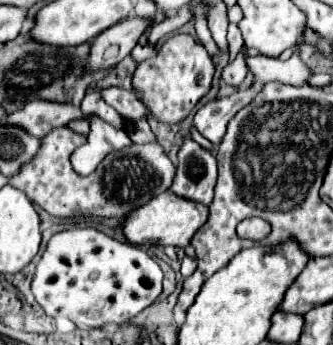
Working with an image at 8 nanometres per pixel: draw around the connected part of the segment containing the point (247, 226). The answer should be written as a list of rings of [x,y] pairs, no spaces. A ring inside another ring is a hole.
[[[247,218],[237,226],[239,238],[247,238],[247,240],[263,240],[265,236],[269,236],[269,232],[271,232],[269,224],[261,218]]]

